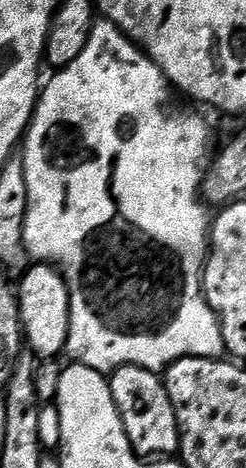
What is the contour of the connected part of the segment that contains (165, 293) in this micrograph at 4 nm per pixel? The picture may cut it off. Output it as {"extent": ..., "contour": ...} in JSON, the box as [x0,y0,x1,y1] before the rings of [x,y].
{"extent":[23,20,226,376],"contour":[[[108,20],[94,21],[93,31],[89,37],[87,48],[83,48],[82,54],[75,60],[71,60],[69,66],[62,70],[56,71],[52,75],[54,78],[49,83],[44,83],[37,99],[37,108],[33,111],[33,120],[29,123],[28,131],[23,139],[23,157],[25,160],[25,175],[27,176],[27,216],[25,217],[25,248],[30,259],[36,260],[41,264],[48,264],[61,273],[61,279],[67,284],[69,293],[69,341],[67,343],[67,352],[73,358],[72,361],[78,366],[95,368],[100,374],[109,376],[113,371],[123,368],[124,366],[138,366],[158,372],[164,371],[172,362],[177,362],[180,358],[216,358],[220,359],[226,353],[225,341],[221,335],[221,321],[217,318],[217,313],[209,307],[209,301],[205,299],[203,289],[203,275],[205,273],[205,263],[211,245],[211,210],[201,197],[201,183],[205,180],[205,172],[209,169],[211,162],[211,153],[213,142],[209,139],[209,126],[205,122],[189,122],[185,114],[172,114],[169,111],[169,90],[170,83],[160,68],[150,60],[149,55],[144,50],[138,48],[131,41],[129,35],[122,32],[114,22]]]}

